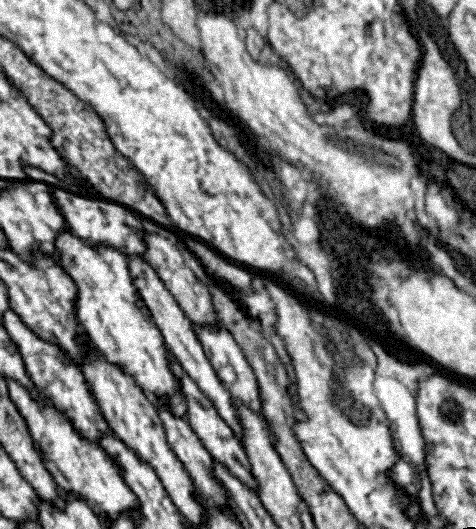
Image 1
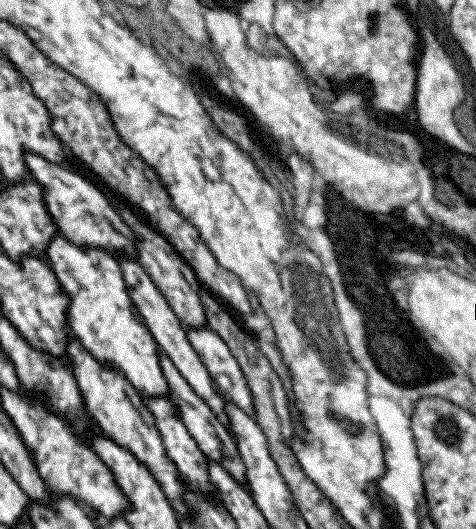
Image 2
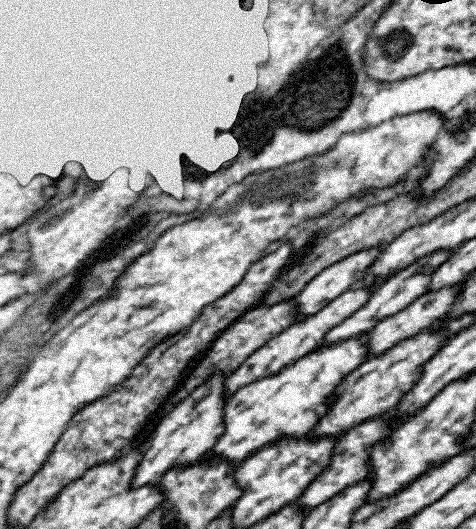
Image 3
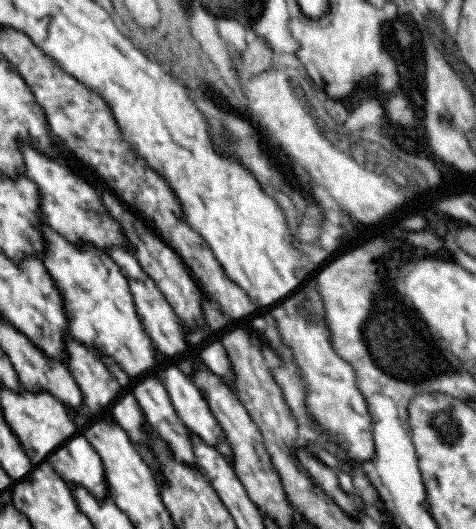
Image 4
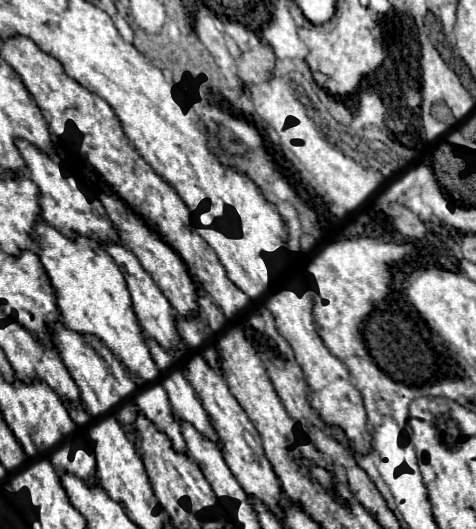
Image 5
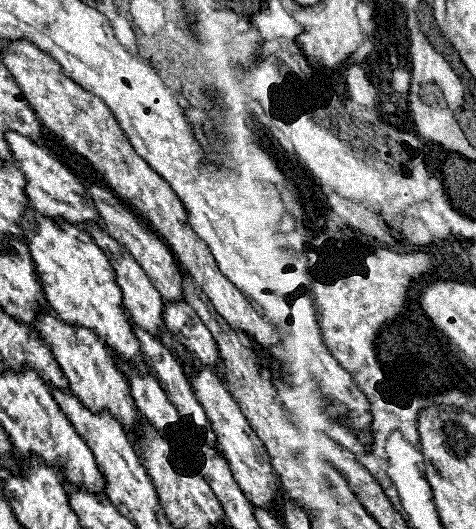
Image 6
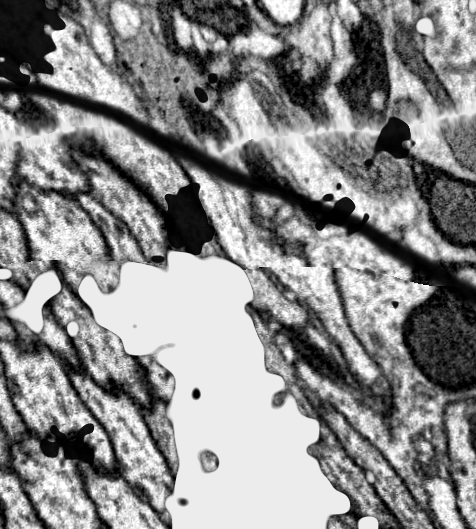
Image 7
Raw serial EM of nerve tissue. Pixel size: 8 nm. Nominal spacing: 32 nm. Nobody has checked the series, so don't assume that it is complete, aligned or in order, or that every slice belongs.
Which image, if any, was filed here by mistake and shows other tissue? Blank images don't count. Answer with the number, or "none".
none

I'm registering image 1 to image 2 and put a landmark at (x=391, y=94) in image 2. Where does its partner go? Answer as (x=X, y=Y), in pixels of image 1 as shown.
(x=387, y=103)

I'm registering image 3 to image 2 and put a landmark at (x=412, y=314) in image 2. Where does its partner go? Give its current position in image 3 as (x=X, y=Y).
(x=278, y=88)

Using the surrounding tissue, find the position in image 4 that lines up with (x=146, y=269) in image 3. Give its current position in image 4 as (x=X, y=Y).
(x=243, y=180)

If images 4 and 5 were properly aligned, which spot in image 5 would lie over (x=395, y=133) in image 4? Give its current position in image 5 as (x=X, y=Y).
(x=393, y=129)

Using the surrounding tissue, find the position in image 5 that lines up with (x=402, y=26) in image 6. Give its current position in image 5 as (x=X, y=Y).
(x=410, y=41)

